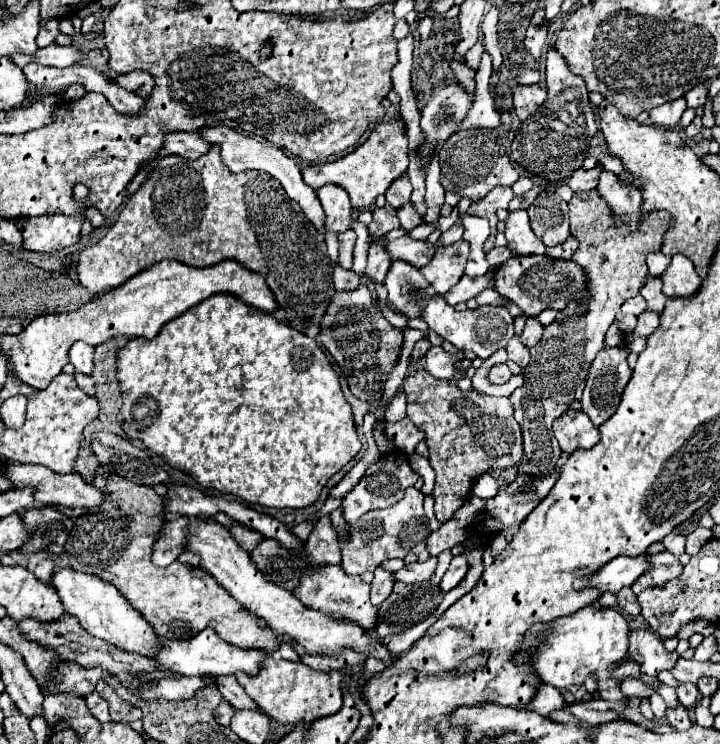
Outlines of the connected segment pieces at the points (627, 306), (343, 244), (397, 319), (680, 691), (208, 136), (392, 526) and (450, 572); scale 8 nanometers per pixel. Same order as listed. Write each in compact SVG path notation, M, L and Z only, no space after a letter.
M637 295L628 299L622 306L622 314L627 315L627 313L633 313L636 316L639 316L643 311L647 309L647 301L643 299L641 295Z
M349 229L345 233L339 233L339 263L345 269L351 269L353 245L355 245L355 231L353 229Z
M379 305L380 311L383 313L383 316L394 326L398 329L404 329L408 327L408 323L404 317L399 314L396 314L390 309L387 309L381 305Z
M683 683L677 687L677 697L685 707L693 707L697 701L697 687L695 683Z
M201 127L197 129L197 135L201 135L201 139L205 139L207 143L217 143L221 147L221 159L223 163L233 171L233 173L241 173L241 171L247 171L247 169L257 169L257 171L265 171L269 175L273 175L281 187L285 189L285 193L299 203L301 211L305 213L305 217L315 225L315 229L325 235L325 213L323 213L323 207L317 199L317 193L303 181L301 177L301 169L297 167L297 163L279 147L273 147L269 145L267 141L257 141L245 133L239 133L231 127Z
M409 487L405 491L405 497L387 507L387 509L375 509L369 511L359 519L355 527L349 527L349 541L341 543L341 553L343 553L343 571L347 575L363 575L365 571L375 571L383 559L393 559L401 557L405 559L409 553L419 555L425 551L425 541L431 535L429 521L423 513L423 493L415 487Z
M461 555L453 557L453 561L451 561L451 565L449 565L449 569L447 569L447 573L443 575L443 579L441 579L441 583L439 583L441 593L445 595L447 591L451 591L451 589L461 581L461 577L463 577L465 573L467 573L467 559L463 559Z

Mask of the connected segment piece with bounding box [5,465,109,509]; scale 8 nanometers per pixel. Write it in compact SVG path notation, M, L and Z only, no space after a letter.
M7 465L5 467L5 477L9 477L15 483L15 487L33 487L35 489L35 499L41 501L43 505L95 509L95 507L101 507L109 499L109 493L97 489L95 485L85 483L85 479L79 473L61 475L61 473L49 471L47 467L39 467L39 465Z

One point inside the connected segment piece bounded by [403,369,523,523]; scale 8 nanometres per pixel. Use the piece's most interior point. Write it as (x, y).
(467, 433)

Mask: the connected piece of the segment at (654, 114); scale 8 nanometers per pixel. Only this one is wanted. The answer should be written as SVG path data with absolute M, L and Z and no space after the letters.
M675 99L675 101L667 101L659 107L655 107L651 113L649 113L649 123L651 125L659 125L659 127L675 127L677 121L681 119L685 111L685 99Z

